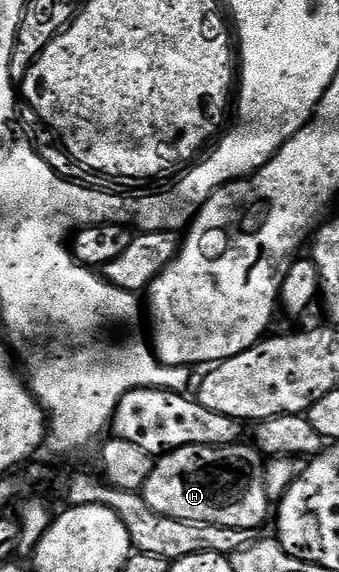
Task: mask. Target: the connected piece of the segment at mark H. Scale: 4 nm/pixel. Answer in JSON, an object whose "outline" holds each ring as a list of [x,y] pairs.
{"outline":[[[237,443],[234,445],[187,445],[173,449],[155,458],[150,479],[146,479],[142,495],[154,511],[160,515],[170,515],[174,519],[214,523],[231,529],[259,530],[264,520],[269,520],[270,502],[266,495],[265,454],[255,444]]]}

